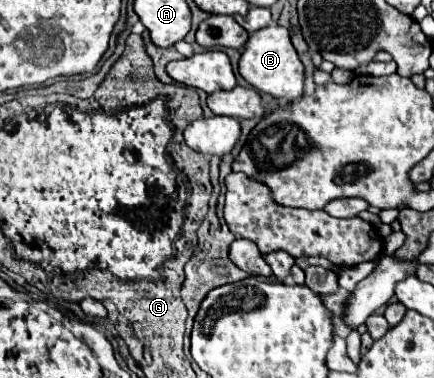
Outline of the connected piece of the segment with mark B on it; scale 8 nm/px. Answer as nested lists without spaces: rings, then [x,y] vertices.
[[[269,25],[267,29],[249,35],[249,41],[239,59],[239,73],[257,91],[269,93],[273,97],[285,97],[289,103],[303,95],[305,69],[295,47],[291,45],[289,31],[281,25]]]

